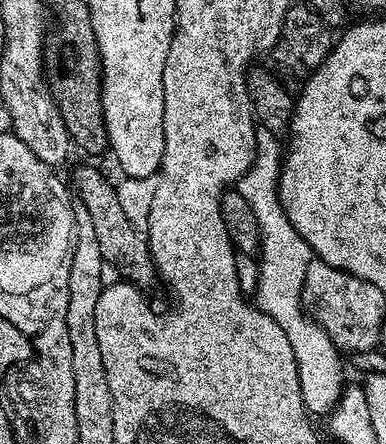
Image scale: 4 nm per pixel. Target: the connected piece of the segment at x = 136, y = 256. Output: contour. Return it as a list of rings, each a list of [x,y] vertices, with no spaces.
[[[95,167],[81,168],[75,179],[79,182],[78,202],[93,221],[93,233],[97,233],[97,245],[101,245],[104,263],[115,266],[126,282],[134,283],[140,289],[147,289],[157,279],[155,257],[151,254],[151,244],[147,242],[144,232],[133,226],[129,217],[125,217],[125,209],[121,209],[121,201],[117,201],[115,183],[107,180]]]

